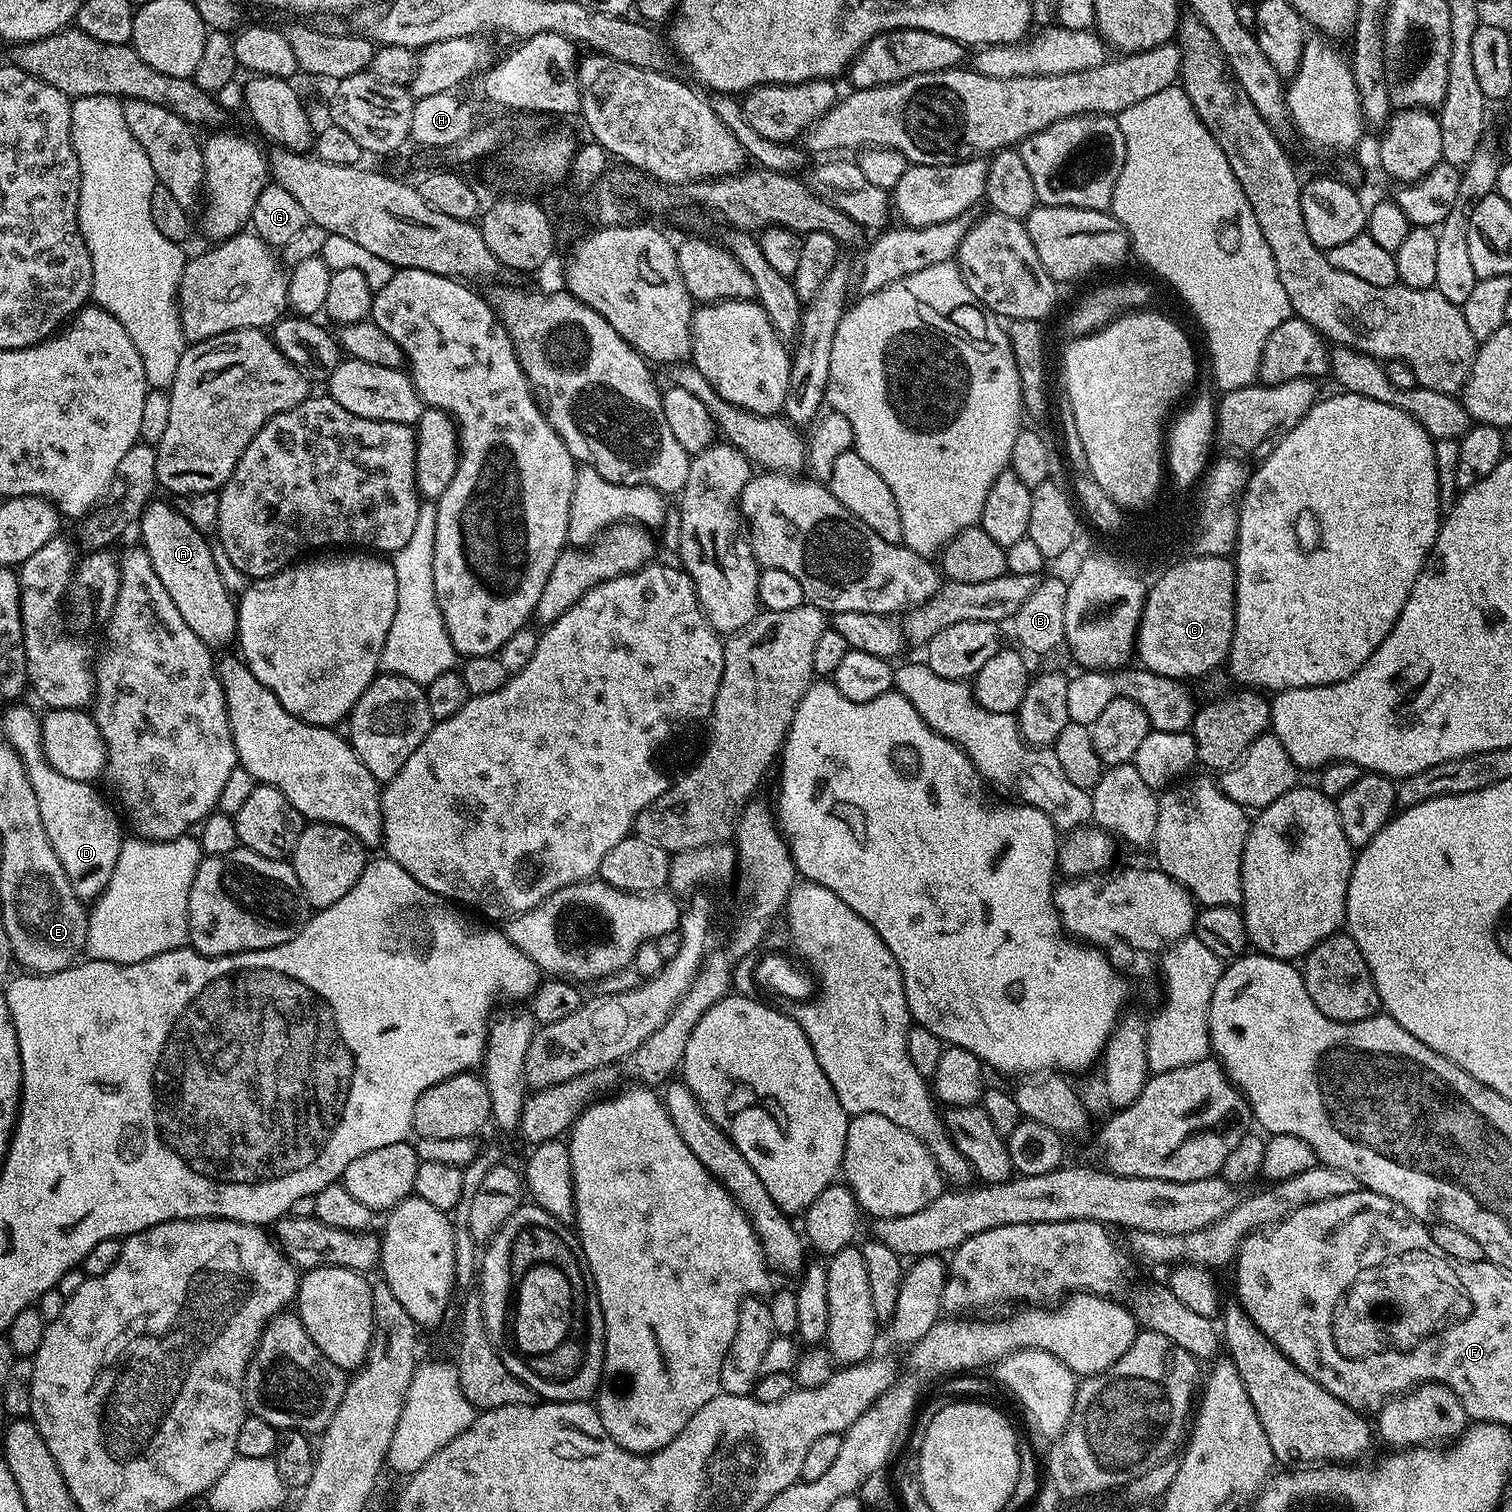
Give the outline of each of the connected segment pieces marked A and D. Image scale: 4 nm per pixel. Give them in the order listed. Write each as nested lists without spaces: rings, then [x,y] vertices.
[[[159,498],[153,499],[140,517],[139,530],[139,543],[146,554],[150,554],[150,566],[154,566],[154,574],[158,574],[162,586],[166,586],[166,594],[170,594],[174,606],[178,606],[186,626],[190,626],[209,649],[217,650],[233,643],[238,622],[237,601],[222,582],[222,574],[218,574],[209,537],[197,530],[175,503],[167,504]]]
[[[24,702],[9,707],[3,716],[3,739],[22,758],[30,786],[34,786],[34,798],[38,798],[38,810],[42,813],[42,826],[46,826],[46,838],[50,838],[50,846],[54,846],[54,854],[58,854],[58,862],[62,862],[62,870],[66,870],[70,886],[74,886],[74,894],[78,894],[85,902],[95,901],[110,882],[110,874],[114,874],[114,866],[118,862],[122,843],[121,817],[107,799],[104,801],[100,797],[96,786],[66,778],[58,774],[50,762],[46,762],[40,737],[41,717],[35,716]]]

